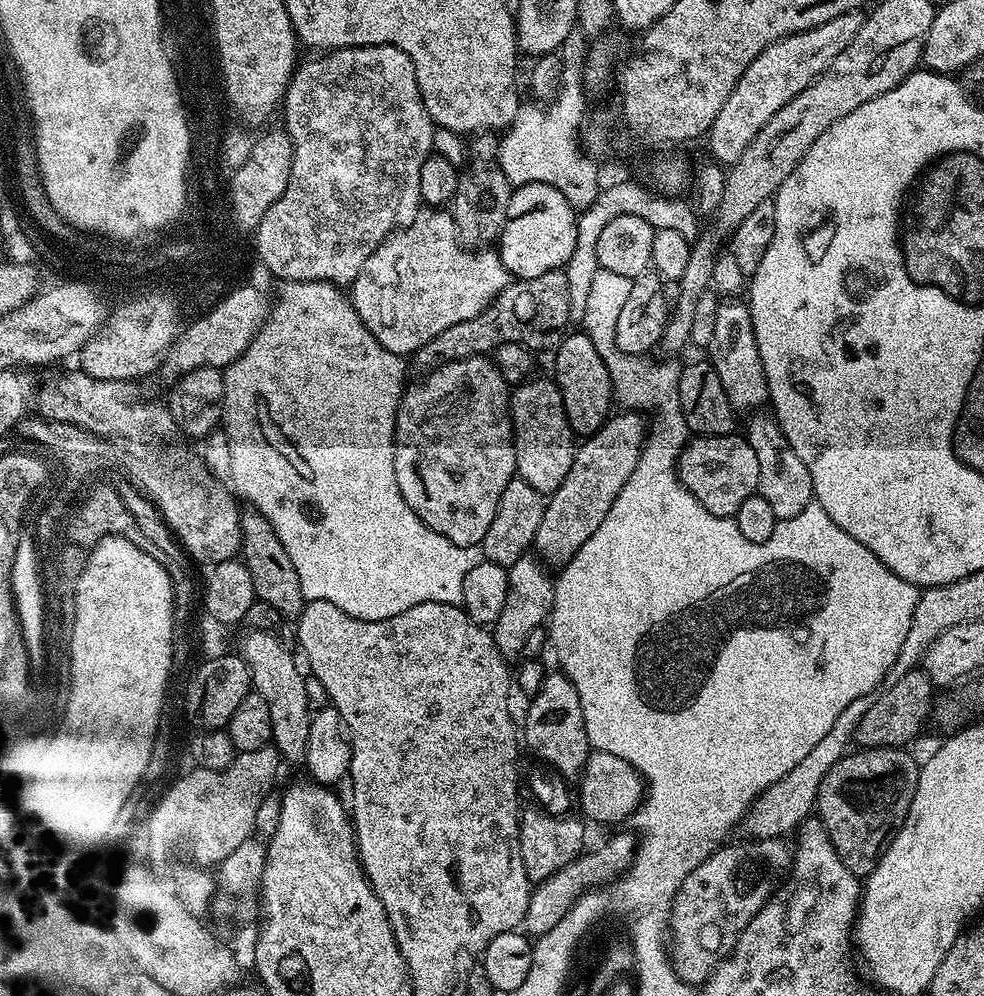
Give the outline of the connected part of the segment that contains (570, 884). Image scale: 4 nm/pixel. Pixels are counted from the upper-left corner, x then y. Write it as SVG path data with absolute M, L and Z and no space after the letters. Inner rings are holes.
M631 831L628 832L620 832L617 836L610 837L601 848L596 848L593 852L585 851L550 878L539 881L531 889L528 898L523 931L532 938L545 936L550 930L554 930L554 926L569 912L572 903L579 896L597 886L604 886L607 880L614 879L619 872L627 873L638 847L637 837Z

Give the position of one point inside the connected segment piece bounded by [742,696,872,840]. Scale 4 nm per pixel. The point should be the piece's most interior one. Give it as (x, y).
(782, 808)

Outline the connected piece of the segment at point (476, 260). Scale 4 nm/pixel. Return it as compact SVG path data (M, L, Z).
M421 210L405 228L397 228L389 234L378 250L366 258L362 270L358 270L358 278L350 285L350 299L366 330L370 330L386 350L408 358L426 346L430 338L438 338L442 330L482 314L509 283L510 277L506 266L502 266L499 251L491 247L469 250L460 243L451 211Z

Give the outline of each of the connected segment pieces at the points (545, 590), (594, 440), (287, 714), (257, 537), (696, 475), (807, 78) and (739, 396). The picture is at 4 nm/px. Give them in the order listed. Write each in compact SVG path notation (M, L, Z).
M532 554L518 558L518 562L508 569L506 604L502 606L502 614L498 614L494 625L496 649L501 656L519 657L526 646L526 638L530 638L530 630L541 627L551 617L556 585L553 577L548 577L547 571L549 569Z
M624 410L621 413L621 416L609 418L595 434L577 447L574 466L570 466L566 482L562 482L562 486L558 486L558 490L547 497L542 526L538 526L534 545L539 559L545 565L563 566L570 563L574 554L578 554L582 542L586 542L594 530L598 530L602 518L606 518L610 506L614 506L618 490L622 490L626 478L630 478L634 466L638 464L640 452L644 449L646 420L636 410Z
M255 629L242 642L240 655L251 674L253 691L265 699L269 707L272 744L288 763L301 765L305 758L306 742L309 741L309 722L312 709L306 698L305 673L299 670L289 650L268 631Z
M248 506L240 514L240 535L242 537L242 559L250 570L250 578L254 582L256 599L261 604L274 606L281 617L299 617L305 606L302 586L298 586L298 570L294 570L294 562L290 562L290 554L286 554L286 546L278 542L278 534L257 508Z
M732 433L724 436L699 436L693 437L685 445L677 460L677 476L683 485L690 490L692 496L699 504L714 514L715 517L735 517L738 507L746 502L746 499L757 493L758 490L759 463L757 451L750 446L747 437Z
M847 12L830 22L822 22L822 26L817 28L783 36L752 59L711 124L708 139L716 149L717 161L726 166L736 161L742 150L757 136L758 130L786 102L792 101L806 86L813 84L816 77L828 69L830 62L834 62L834 58L846 50L863 21L864 16L860 12Z
M728 298L718 306L718 319L714 321L714 334L708 343L706 356L714 370L718 370L718 378L722 378L722 390L726 390L726 398L730 398L737 413L748 414L763 409L769 403L762 354L758 354L754 322L743 299Z

